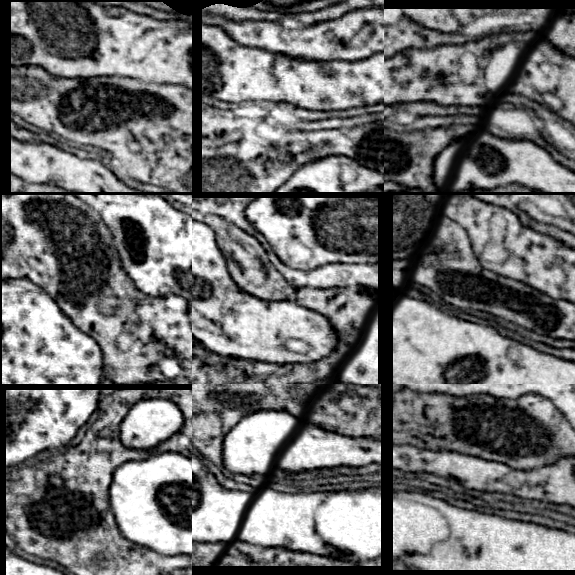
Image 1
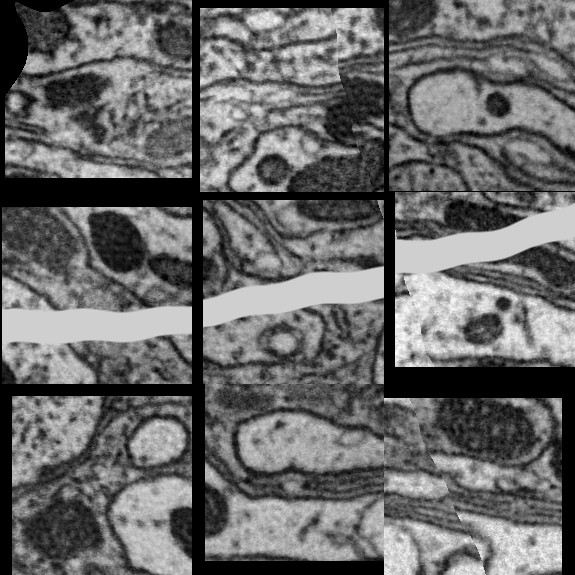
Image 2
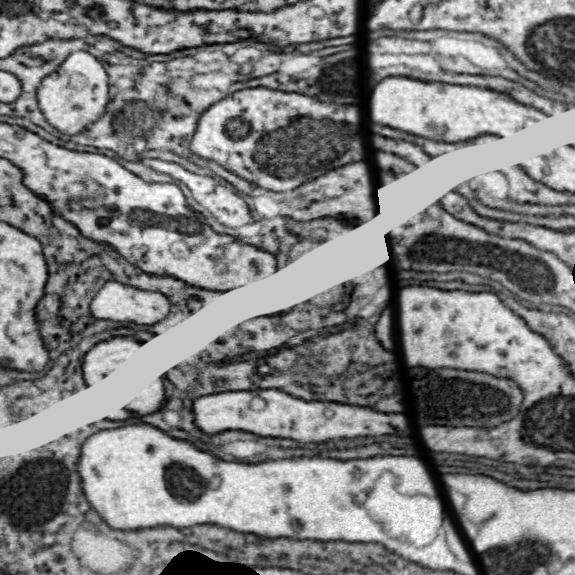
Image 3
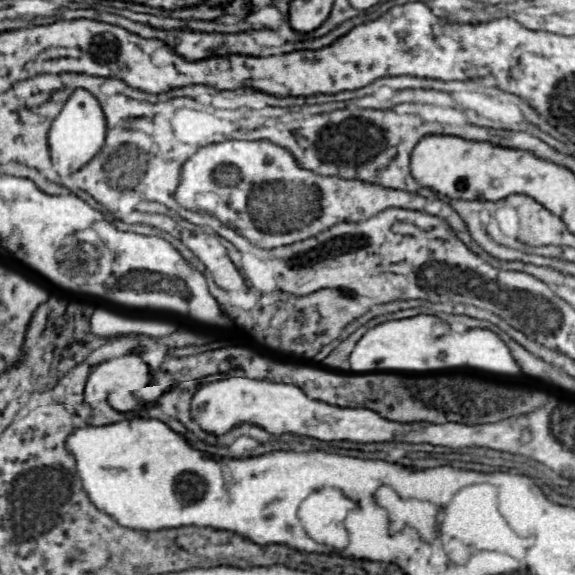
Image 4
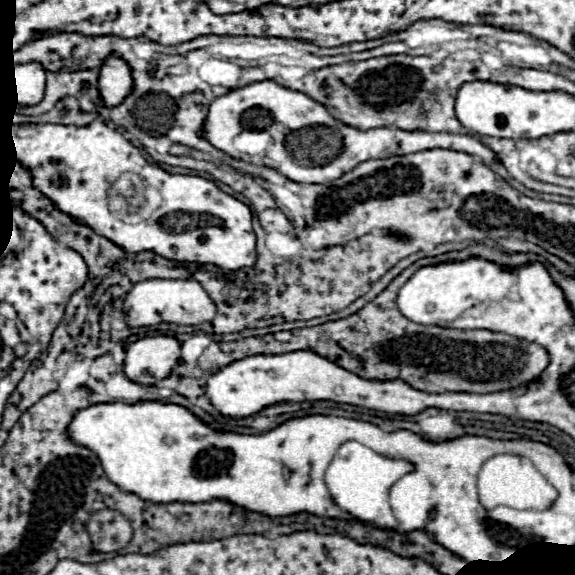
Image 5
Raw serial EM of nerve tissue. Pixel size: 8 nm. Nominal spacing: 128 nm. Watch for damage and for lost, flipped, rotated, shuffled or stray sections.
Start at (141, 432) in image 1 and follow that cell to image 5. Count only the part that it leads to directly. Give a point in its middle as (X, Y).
(149, 360)

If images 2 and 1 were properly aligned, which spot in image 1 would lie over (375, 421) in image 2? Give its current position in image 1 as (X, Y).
(331, 415)

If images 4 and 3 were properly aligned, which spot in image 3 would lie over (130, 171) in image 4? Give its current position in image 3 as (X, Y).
(129, 121)

